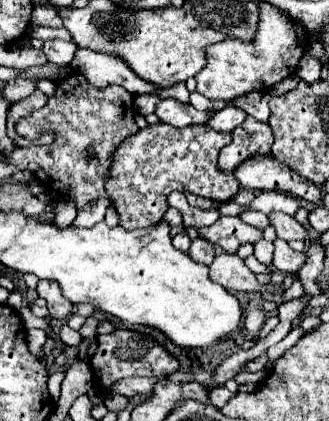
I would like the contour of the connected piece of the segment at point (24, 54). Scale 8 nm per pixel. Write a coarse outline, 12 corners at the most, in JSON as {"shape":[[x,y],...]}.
{"shape":[[20,49],[18,69],[46,65],[42,51]]}

